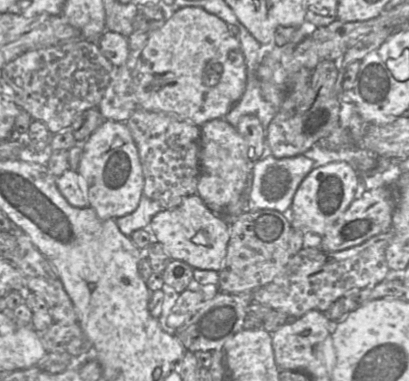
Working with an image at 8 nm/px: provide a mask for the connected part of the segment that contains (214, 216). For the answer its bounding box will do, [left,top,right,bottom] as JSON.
[151,194,229,272]

